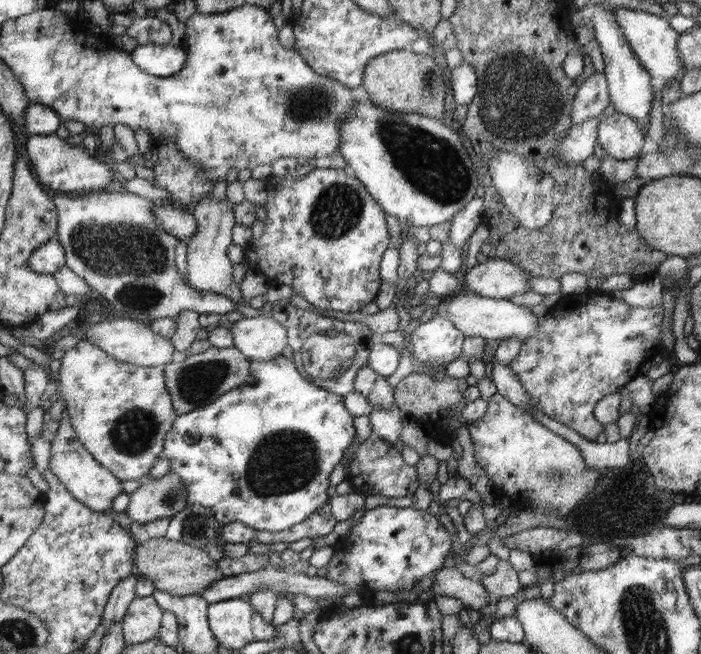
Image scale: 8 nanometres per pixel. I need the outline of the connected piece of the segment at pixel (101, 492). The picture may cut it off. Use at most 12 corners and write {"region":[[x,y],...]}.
{"region":[[68,416],[49,469],[90,510],[109,514],[123,482],[79,439]]}

